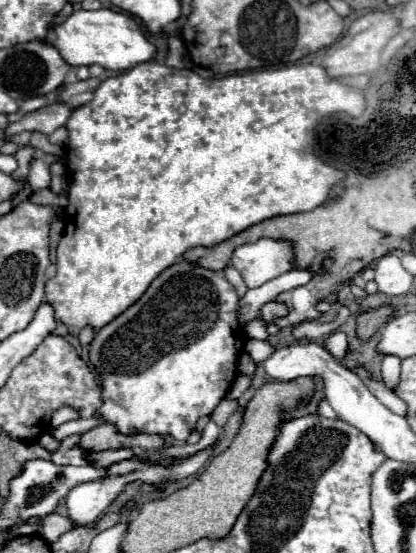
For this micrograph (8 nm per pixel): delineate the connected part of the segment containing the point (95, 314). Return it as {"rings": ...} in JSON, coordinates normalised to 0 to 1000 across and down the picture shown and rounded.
{"rings":[[[351,110],[313,128],[298,128],[279,139],[255,143],[226,168],[226,179],[168,208],[159,233],[163,257],[156,271],[156,297],[168,320],[163,342],[163,371],[154,378],[154,429],[135,450],[135,497],[111,512],[111,548],[125,548],[135,577],[163,591],[163,602],[188,609],[192,595],[221,591],[226,599],[260,588],[274,573],[293,570],[317,548],[327,548],[356,515],[370,508],[380,494],[409,483],[423,468],[438,465],[442,454],[462,447],[514,447],[577,418],[630,403],[635,396],[654,396],[663,389],[697,389],[750,382],[755,374],[774,371],[788,356],[803,331],[813,331],[827,316],[779,298],[750,273],[750,259],[760,255],[760,222],[769,212],[798,201],[832,201],[837,208],[865,208],[875,201],[875,175],[861,161],[832,157],[808,143],[788,139],[769,118],[736,114],[736,118],[692,118],[678,125],[639,125],[639,128],[596,128],[567,136],[538,136],[514,143],[490,143],[457,125],[418,125],[375,110]]]}

